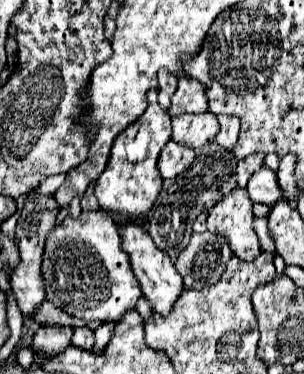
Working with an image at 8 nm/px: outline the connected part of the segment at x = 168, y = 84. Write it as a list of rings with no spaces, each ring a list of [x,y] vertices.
[[[160,71],[158,81],[160,81],[160,95],[158,95],[160,107],[162,107],[164,111],[168,111],[168,105],[170,105],[170,101],[172,101],[174,91],[176,91],[178,77],[176,77],[176,75],[168,75],[168,71]]]

